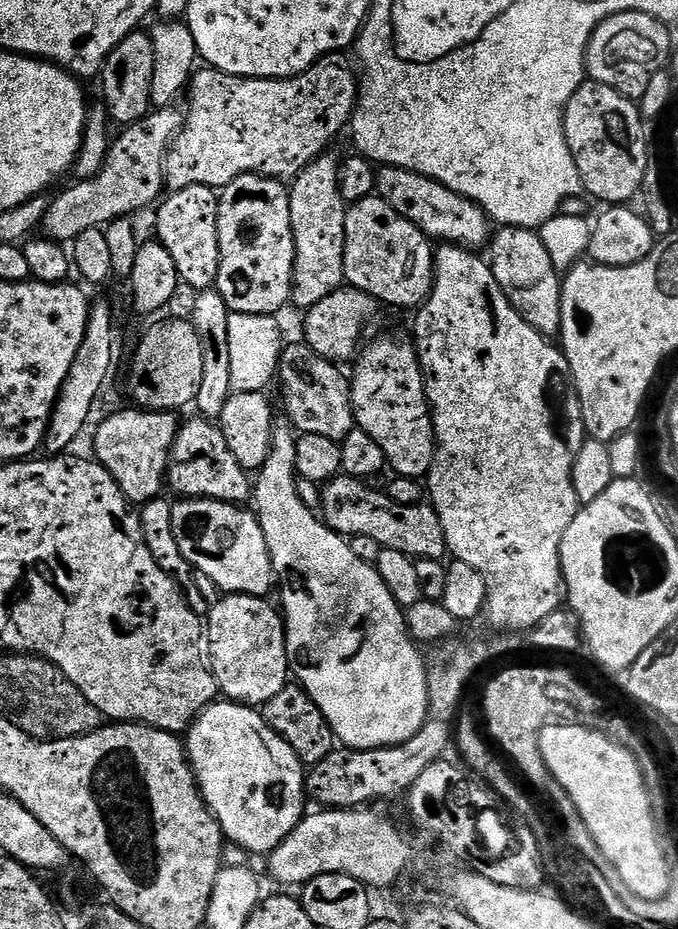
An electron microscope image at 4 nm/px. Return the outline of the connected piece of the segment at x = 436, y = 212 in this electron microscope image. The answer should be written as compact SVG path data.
M381 167L376 173L375 195L394 206L394 210L398 210L402 218L414 222L414 226L422 229L424 235L433 241L469 250L480 250L483 244L485 247L489 243L488 215L473 200L460 196L445 184L439 184L437 180L432 180L428 176L405 168Z

